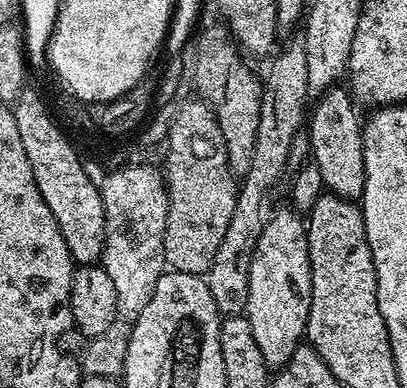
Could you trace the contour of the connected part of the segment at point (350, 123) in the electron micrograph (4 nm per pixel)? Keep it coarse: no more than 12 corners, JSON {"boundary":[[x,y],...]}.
{"boundary":[[345,86],[308,111],[312,161],[329,194],[364,189],[363,124]]}

